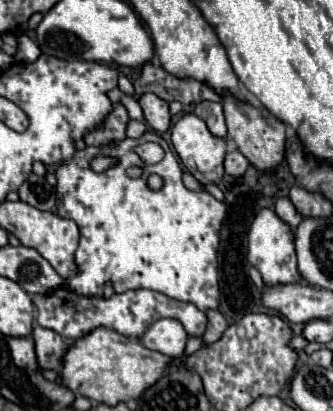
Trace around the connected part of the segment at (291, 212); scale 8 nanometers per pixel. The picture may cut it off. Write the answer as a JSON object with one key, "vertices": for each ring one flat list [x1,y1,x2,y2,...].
{"vertices":[[279,198,277,204,275,204,275,212,277,212,277,216,279,216,285,224,291,226,291,230,295,230,295,228,301,224,301,220,303,220,301,214,293,208,293,204,291,204,289,198]]}

